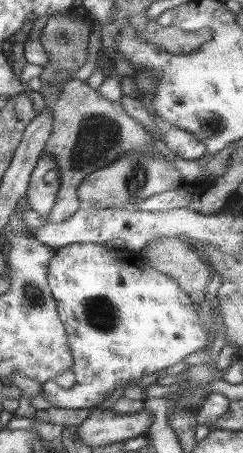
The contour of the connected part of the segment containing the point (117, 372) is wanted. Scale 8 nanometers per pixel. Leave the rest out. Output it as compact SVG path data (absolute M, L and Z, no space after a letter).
M90 242L70 243L54 249L46 270L50 296L56 303L72 356L74 384L62 389L53 380L41 387L44 400L55 408L94 409L106 404L113 390L132 384L134 380L178 364L192 352L202 351L208 342L208 333L196 315L192 299L162 271L142 264L141 253L134 254L115 245L91 245Z

